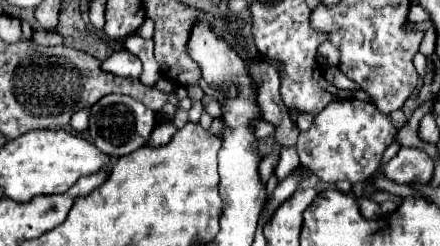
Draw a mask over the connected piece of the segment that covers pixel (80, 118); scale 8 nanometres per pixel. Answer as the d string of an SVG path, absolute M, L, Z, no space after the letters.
M89 107L77 111L77 113L71 117L71 127L73 127L73 131L77 131L77 133L85 131L85 129L89 127L89 115L91 115L91 109L89 109Z

